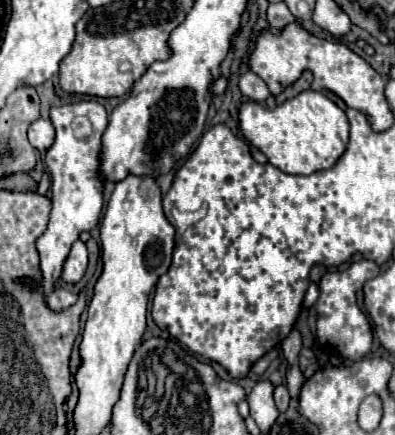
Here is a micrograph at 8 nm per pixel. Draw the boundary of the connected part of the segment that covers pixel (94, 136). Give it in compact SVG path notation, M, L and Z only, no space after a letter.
M80 101L62 107L52 107L50 121L56 129L56 141L48 149L44 163L52 177L52 213L48 229L36 241L36 247L40 251L42 283L34 285L36 289L42 289L44 295L48 295L56 279L60 279L72 243L80 237L82 231L92 231L98 225L104 205L104 183L100 179L100 151L102 133L108 125L108 115L104 105L100 105L98 101Z

